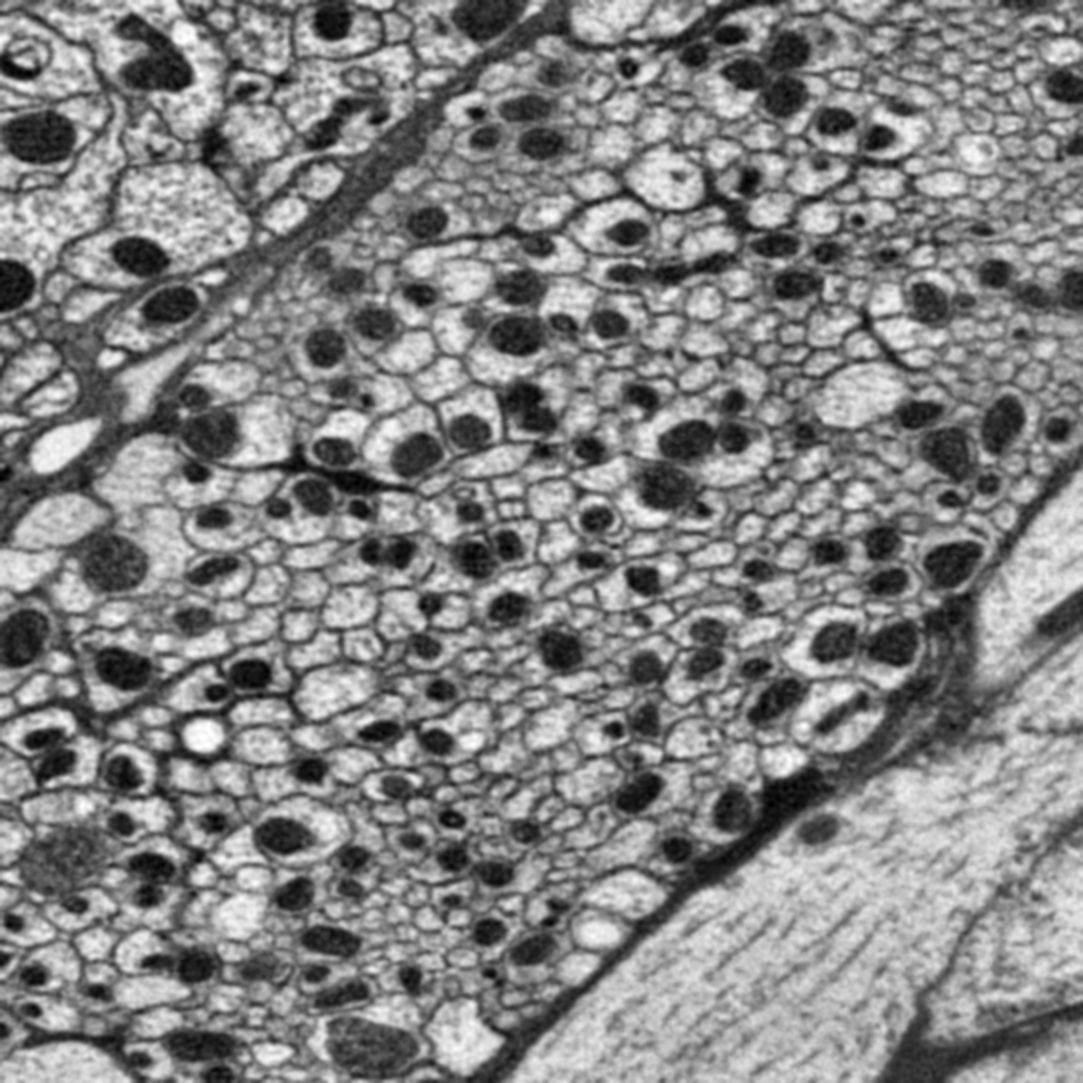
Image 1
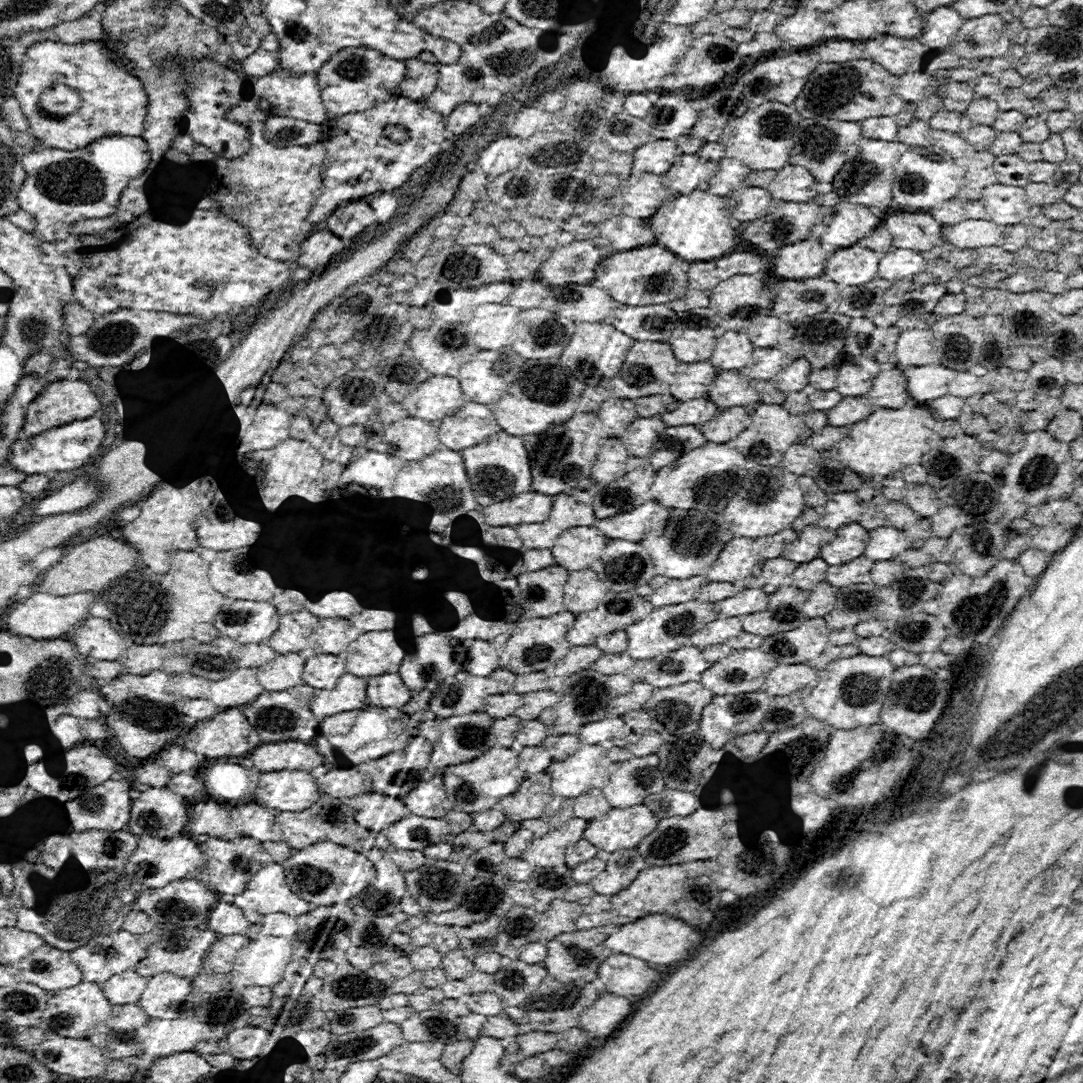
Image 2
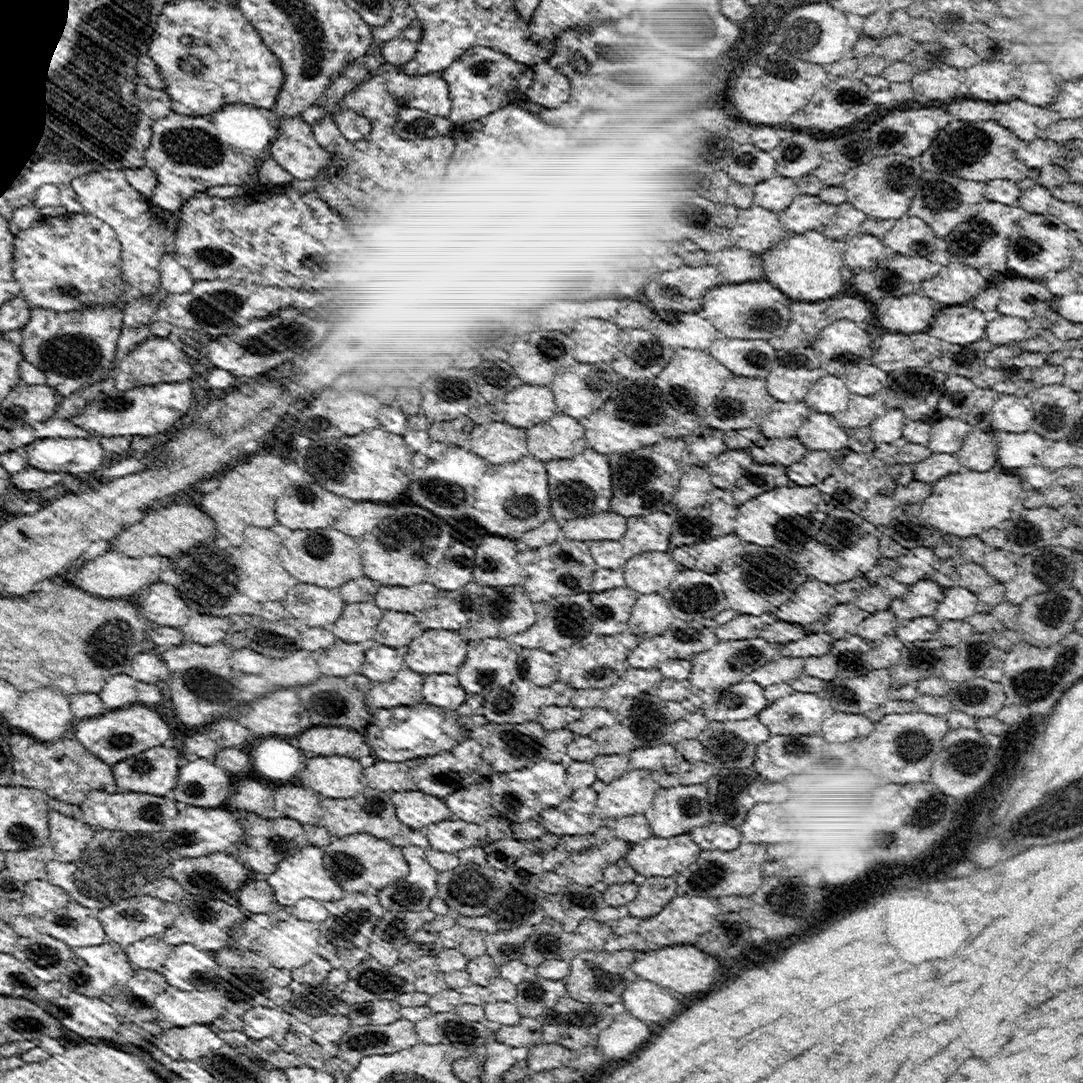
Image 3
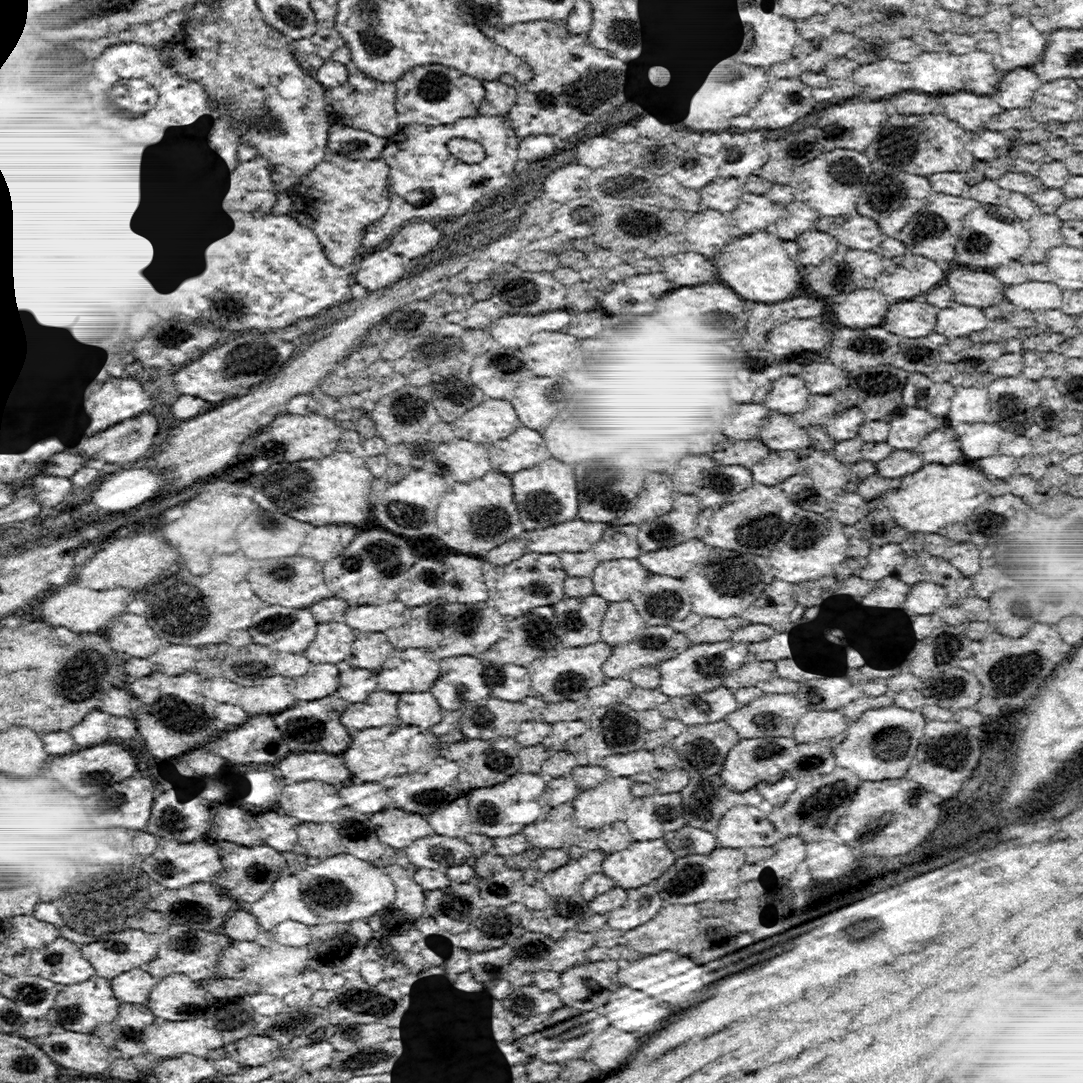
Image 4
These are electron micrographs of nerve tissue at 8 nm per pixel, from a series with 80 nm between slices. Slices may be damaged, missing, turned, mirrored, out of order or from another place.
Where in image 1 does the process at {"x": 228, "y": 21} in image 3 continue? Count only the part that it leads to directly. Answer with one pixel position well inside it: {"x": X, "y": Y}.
{"x": 72, "y": 71}

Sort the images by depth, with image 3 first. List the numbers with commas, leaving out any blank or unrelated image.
3, 2, 4, 1

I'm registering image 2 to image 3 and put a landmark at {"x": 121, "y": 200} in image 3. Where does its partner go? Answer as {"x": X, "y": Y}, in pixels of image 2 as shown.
{"x": 7, "y": 243}

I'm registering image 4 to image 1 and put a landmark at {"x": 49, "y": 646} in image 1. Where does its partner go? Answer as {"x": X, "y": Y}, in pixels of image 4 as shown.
{"x": 108, "y": 686}

